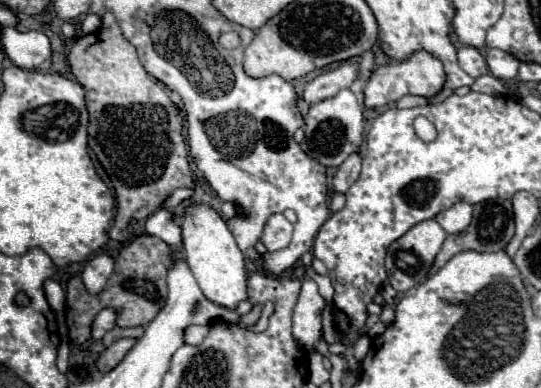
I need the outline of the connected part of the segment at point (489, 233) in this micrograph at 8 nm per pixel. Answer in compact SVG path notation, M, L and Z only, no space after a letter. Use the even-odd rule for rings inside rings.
M494 200L494 202L480 202L474 206L474 218L472 218L472 228L460 232L460 234L448 234L440 254L434 260L434 266L430 274L438 272L454 254L464 252L464 250L476 250L476 252L498 252L504 250L506 244L514 236L514 216L512 216L512 204L510 200Z

